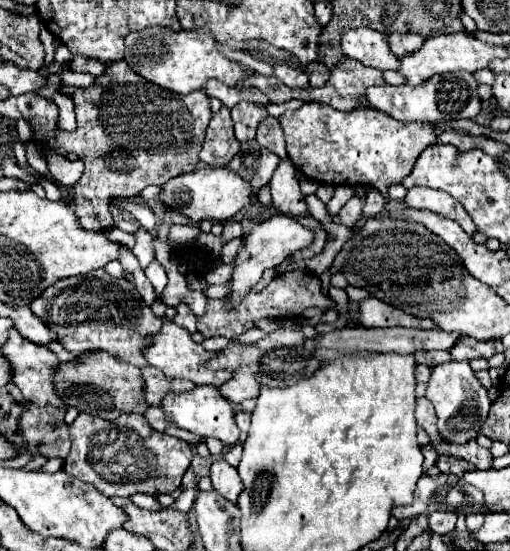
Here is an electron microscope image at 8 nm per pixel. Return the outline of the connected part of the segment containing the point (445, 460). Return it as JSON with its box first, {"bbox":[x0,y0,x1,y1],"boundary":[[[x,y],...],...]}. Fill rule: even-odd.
{"bbox":[436,455,476,477],"boundary":[[[440,455],[436,467],[440,467],[440,471],[442,471],[442,473],[448,473],[448,475],[458,475],[458,473],[462,471],[460,477],[462,477],[466,471],[476,469],[472,463],[468,463],[468,461],[464,461],[464,459],[458,459],[458,457],[450,457],[450,455]]]}

